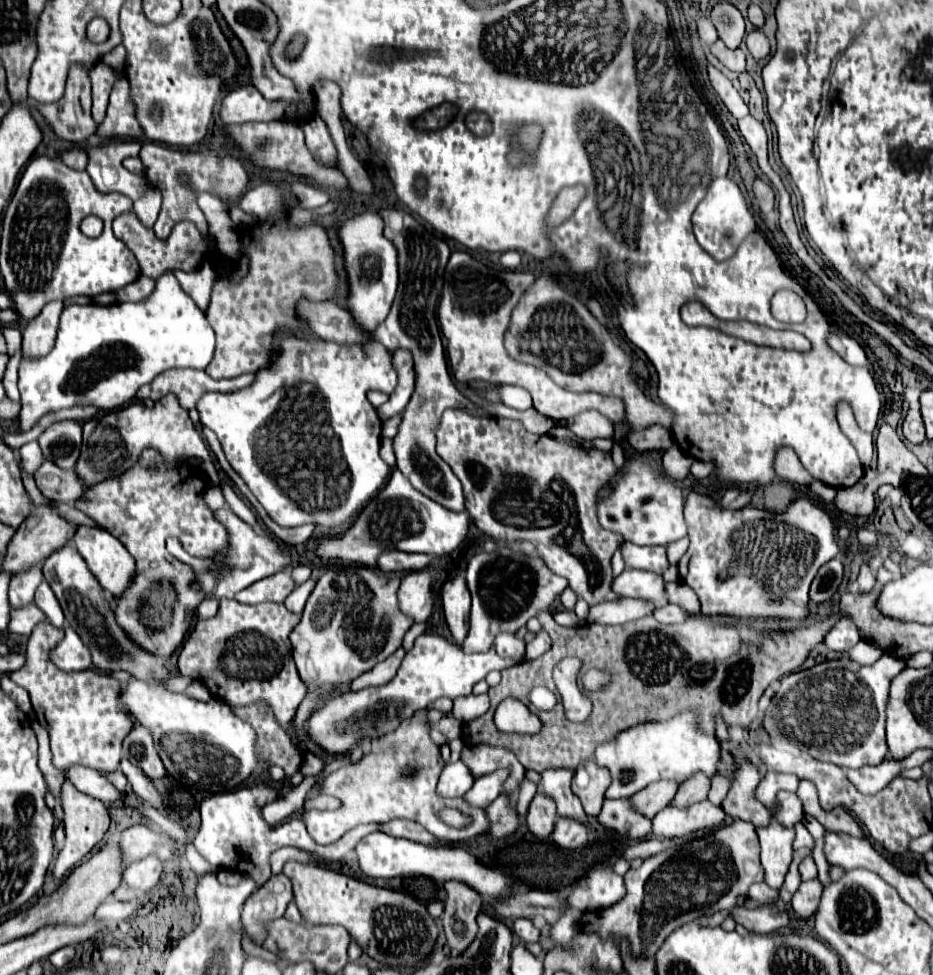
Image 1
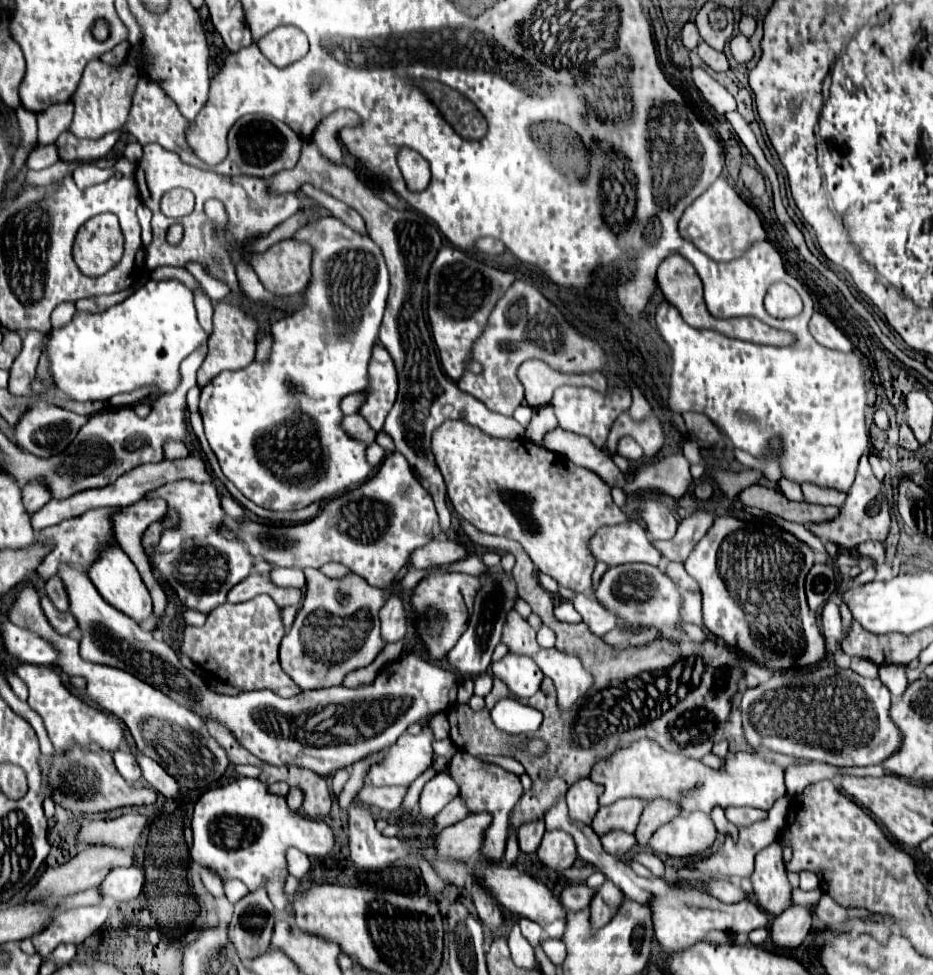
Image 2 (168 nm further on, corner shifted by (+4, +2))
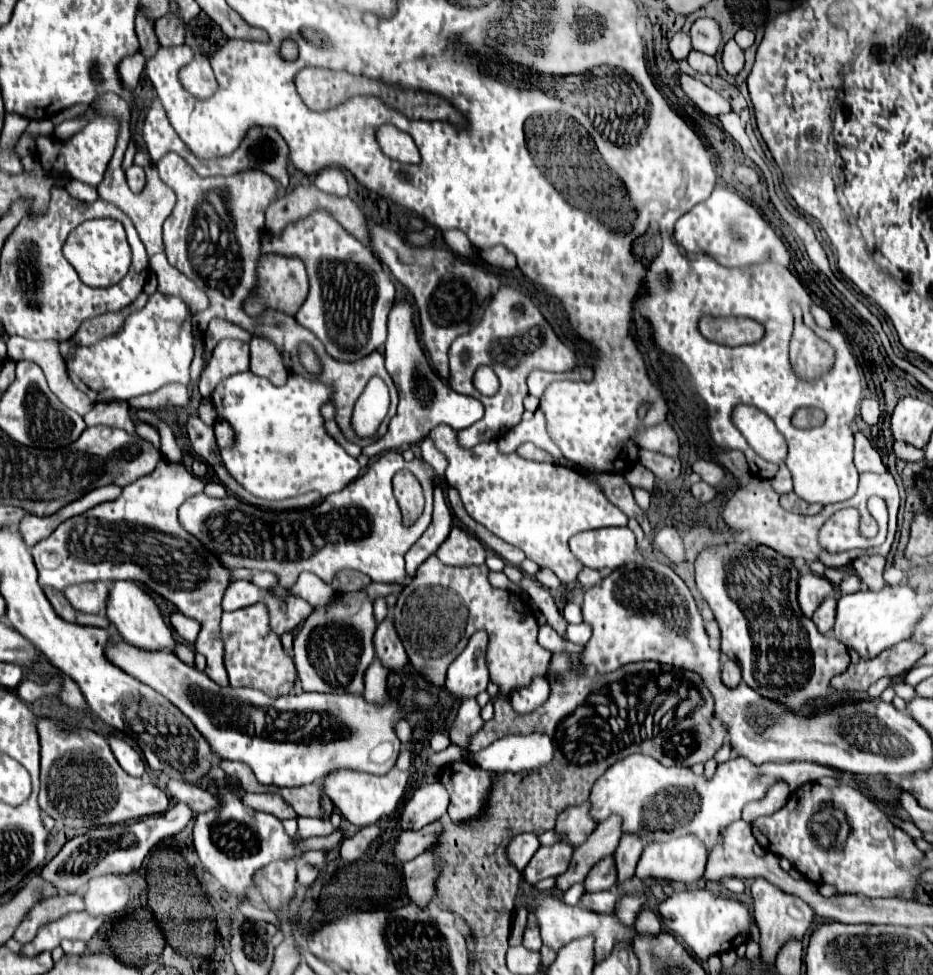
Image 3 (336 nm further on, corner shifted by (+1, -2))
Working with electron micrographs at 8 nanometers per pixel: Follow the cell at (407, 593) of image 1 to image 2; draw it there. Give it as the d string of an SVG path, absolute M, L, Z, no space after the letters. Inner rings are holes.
M392 593L392 597L388 597L384 607L380 609L380 619L382 619L384 641L394 643L406 635L408 615L406 615L406 605L402 599L402 593Z

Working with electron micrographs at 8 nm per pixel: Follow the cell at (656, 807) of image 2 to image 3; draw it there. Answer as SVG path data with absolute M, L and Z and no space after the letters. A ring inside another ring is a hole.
M623 835L613 859L615 859L615 869L617 869L617 885L621 885L623 881L631 879L635 875L635 865L643 853L645 843L641 841L641 837L633 837L633 835Z

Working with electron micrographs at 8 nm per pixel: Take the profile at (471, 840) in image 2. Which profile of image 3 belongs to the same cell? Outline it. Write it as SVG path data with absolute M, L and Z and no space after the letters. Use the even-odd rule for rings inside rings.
M425 851L419 857L403 863L405 893L419 909L425 909L433 901L435 877L437 877L435 863L437 855L431 851Z

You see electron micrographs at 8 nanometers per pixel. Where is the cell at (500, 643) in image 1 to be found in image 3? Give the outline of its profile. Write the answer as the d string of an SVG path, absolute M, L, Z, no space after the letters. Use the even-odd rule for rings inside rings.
M535 677L529 687L515 689L509 695L509 703L513 705L513 711L519 713L519 715L535 711L547 699L549 699L549 683L545 681L545 677Z

